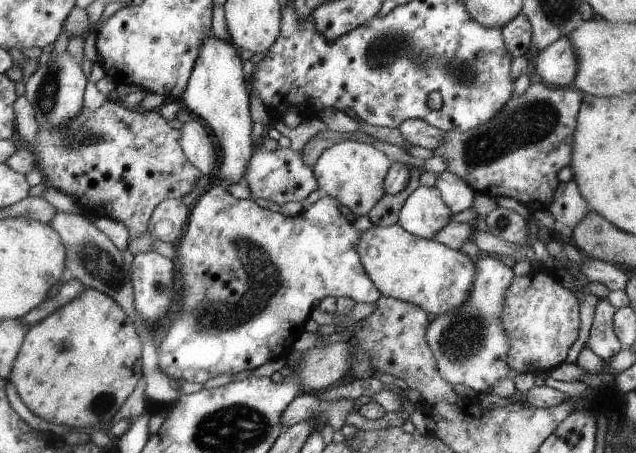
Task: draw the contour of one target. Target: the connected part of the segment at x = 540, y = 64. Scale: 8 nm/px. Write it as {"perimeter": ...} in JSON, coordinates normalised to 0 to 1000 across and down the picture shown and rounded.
{"perimeter":[[[882,82],[874,93],[866,95],[855,113],[849,113],[838,128],[838,148],[846,161],[851,181],[860,190],[896,190],[906,174],[906,157],[909,157],[909,126],[906,126],[906,108],[899,104],[899,95],[893,91],[893,82]]]}

